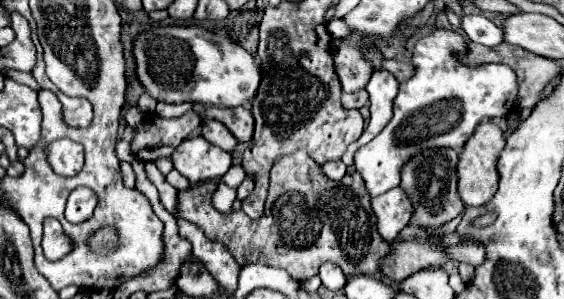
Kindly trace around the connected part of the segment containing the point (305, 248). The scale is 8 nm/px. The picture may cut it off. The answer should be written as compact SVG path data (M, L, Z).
M294 152L292 156L282 156L280 160L276 160L270 172L270 190L266 198L266 210L260 220L252 220L244 212L230 212L230 214L216 212L210 204L214 188L216 188L214 182L204 182L190 190L178 192L176 214L196 224L198 228L202 228L202 232L208 238L220 240L222 244L226 244L240 266L258 262L266 266L284 268L294 280L300 282L300 280L316 276L320 264L324 260L330 260L342 268L346 278L358 276L358 274L372 276L380 272L380 260L384 260L392 252L392 244L382 240L382 236L376 230L376 214L372 212L370 196L362 176L358 172L350 172L340 182L334 182L322 172L322 166L316 164L308 156L308 152Z

